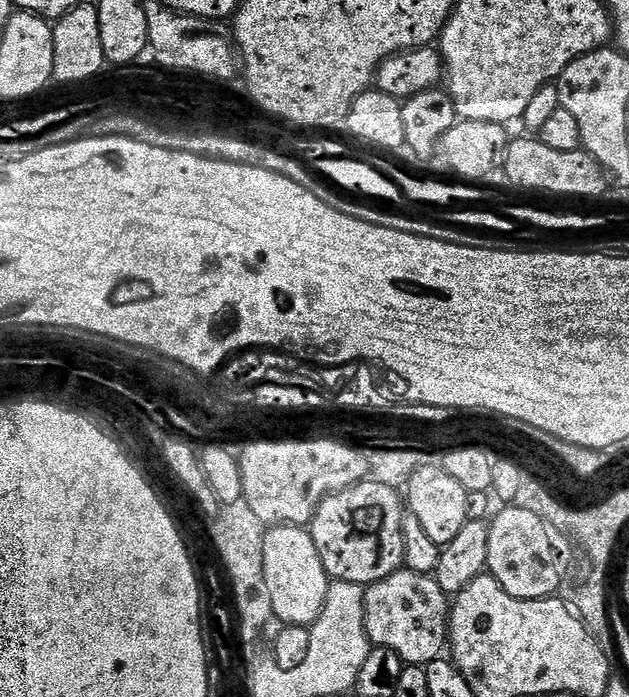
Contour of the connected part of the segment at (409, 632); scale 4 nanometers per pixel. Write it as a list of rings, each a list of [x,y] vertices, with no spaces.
[[[403,567],[400,571],[390,574],[390,578],[382,578],[382,582],[367,585],[364,590],[364,621],[366,634],[377,648],[394,650],[405,665],[419,664],[426,666],[432,660],[441,659],[443,650],[449,643],[448,621],[450,619],[449,593],[438,586],[435,575],[418,574],[414,570]]]

